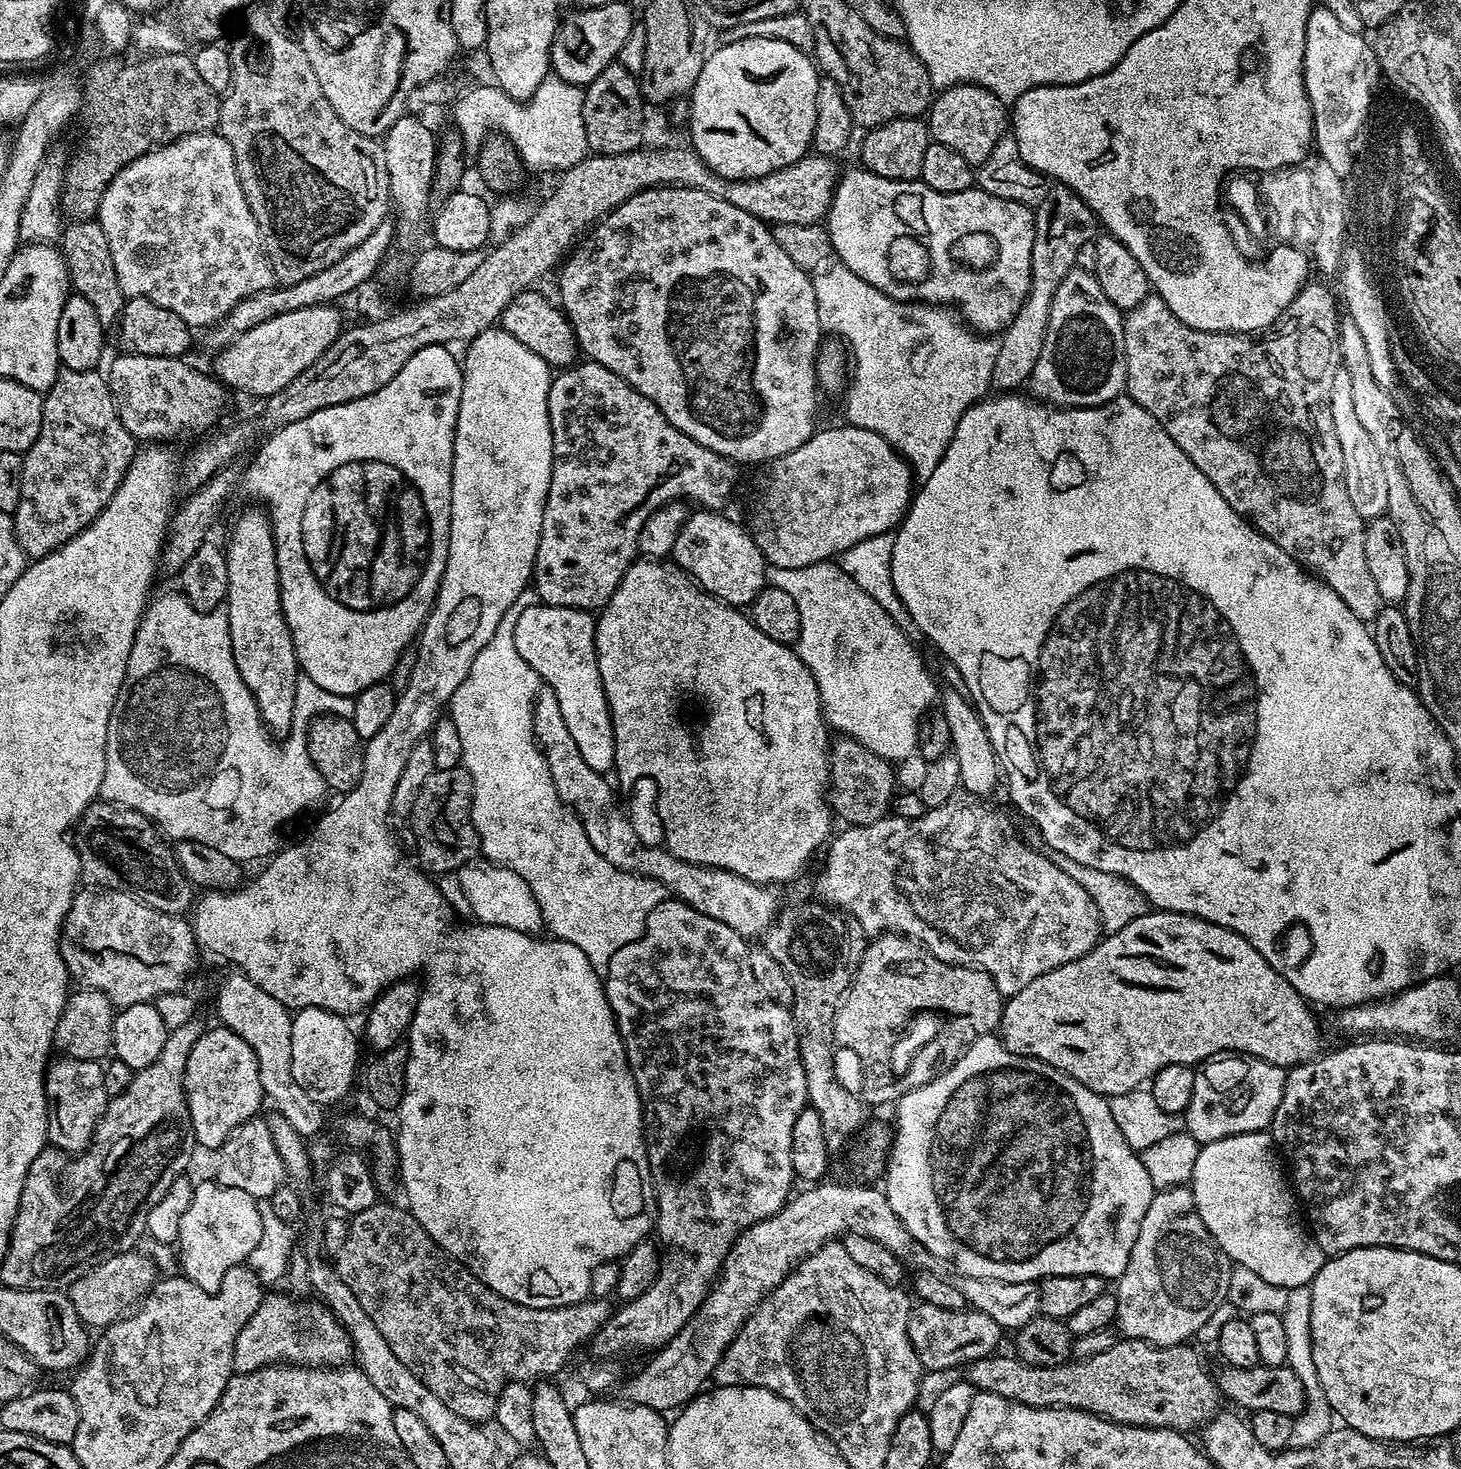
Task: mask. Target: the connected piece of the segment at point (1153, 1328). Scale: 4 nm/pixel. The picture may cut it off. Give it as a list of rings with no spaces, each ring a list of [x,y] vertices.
[[[1191,1187],[1159,1189],[1153,1195],[1150,1206],[1146,1206],[1146,1214],[1138,1226],[1134,1250],[1128,1255],[1126,1270],[1114,1284],[1115,1323],[1119,1335],[1129,1340],[1145,1340],[1158,1348],[1191,1341],[1226,1296],[1233,1267],[1228,1255],[1214,1242],[1210,1230],[1206,1230],[1202,1218],[1196,1212]]]

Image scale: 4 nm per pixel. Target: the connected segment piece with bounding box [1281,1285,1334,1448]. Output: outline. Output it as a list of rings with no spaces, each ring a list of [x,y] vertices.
[[[1309,1285],[1294,1287],[1288,1290],[1286,1304],[1281,1312],[1286,1333],[1287,1367],[1290,1367],[1302,1380],[1306,1390],[1307,1402],[1301,1416],[1293,1421],[1294,1431],[1290,1436],[1289,1447],[1296,1448],[1296,1440],[1304,1440],[1304,1432],[1316,1432],[1316,1444],[1328,1434],[1334,1426],[1334,1413],[1329,1400],[1318,1381],[1318,1370],[1315,1369],[1312,1335],[1310,1334],[1310,1313],[1313,1306],[1312,1290]]]

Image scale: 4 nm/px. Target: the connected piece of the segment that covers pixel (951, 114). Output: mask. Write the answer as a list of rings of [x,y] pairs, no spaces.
[[[955,84],[953,88],[945,87],[940,96],[933,99],[927,113],[929,137],[942,146],[950,146],[966,158],[974,166],[979,166],[990,158],[994,146],[1009,131],[1010,108],[1003,100],[999,100],[988,88],[977,84]]]

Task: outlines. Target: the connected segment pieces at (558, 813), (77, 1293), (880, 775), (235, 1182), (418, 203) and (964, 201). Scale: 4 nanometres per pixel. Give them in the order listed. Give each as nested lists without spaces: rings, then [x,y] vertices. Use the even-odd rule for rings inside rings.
[[[529,586],[524,589],[522,594],[506,610],[501,621],[498,622],[494,637],[475,655],[474,662],[471,663],[466,678],[463,679],[462,684],[458,686],[458,689],[452,695],[448,714],[454,722],[454,726],[458,728],[458,738],[462,738],[462,754],[464,755],[462,767],[472,775],[472,824],[476,828],[478,848],[482,853],[483,859],[493,864],[500,864],[504,868],[514,870],[514,874],[521,876],[530,886],[530,890],[538,902],[538,910],[542,910],[545,929],[555,939],[572,942],[574,946],[578,946],[578,950],[582,950],[582,954],[586,954],[586,958],[590,958],[590,966],[594,966],[596,972],[603,974],[608,971],[610,958],[614,958],[614,954],[618,954],[618,950],[622,950],[622,946],[632,944],[644,933],[646,918],[650,918],[650,910],[654,910],[654,906],[658,906],[664,900],[669,899],[670,893],[668,889],[663,888],[656,880],[646,880],[643,876],[635,876],[634,874],[623,872],[614,866],[610,866],[610,862],[606,862],[606,858],[602,858],[602,854],[598,854],[598,850],[594,850],[594,846],[590,846],[590,842],[584,833],[584,827],[580,825],[576,828],[576,825],[580,823],[579,816],[571,808],[564,805],[557,791],[554,790],[554,782],[550,775],[546,758],[544,753],[540,751],[540,747],[536,742],[536,736],[533,734],[532,703],[535,700],[536,685],[534,686],[534,682],[536,683],[536,675],[532,667],[522,658],[517,650],[517,646],[514,644],[514,629],[517,625],[518,618],[522,616],[524,610],[537,602],[536,591],[533,587]]]
[[[138,1250],[114,1254],[106,1262],[95,1264],[67,1289],[78,1318],[89,1329],[103,1330],[129,1315],[152,1290],[158,1279],[155,1265]]]
[[[840,736],[833,739],[830,744],[828,754],[828,784],[826,795],[829,805],[837,817],[840,816],[845,821],[845,825],[869,826],[872,822],[878,822],[889,815],[894,804],[894,793],[897,791],[897,773],[889,761],[884,760],[878,754],[866,750],[857,740],[852,740],[849,736]]]
[[[257,1114],[234,1129],[218,1150],[217,1156],[220,1157],[216,1160],[216,1183],[246,1190],[246,1194],[257,1201],[274,1194],[274,1190],[278,1190],[285,1183],[284,1163],[278,1154],[278,1146],[274,1146],[274,1138],[270,1138],[270,1128],[263,1115]]]
[[[405,114],[394,122],[394,126],[382,137],[386,174],[388,175],[388,195],[394,209],[394,223],[399,235],[412,236],[420,228],[424,215],[428,212],[428,195],[433,195],[436,179],[436,150],[438,136],[435,136],[418,117]]]
[[[856,166],[853,172],[848,172],[845,176],[843,173],[836,181],[836,193],[832,196],[832,205],[826,217],[826,227],[835,259],[843,267],[858,274],[858,278],[870,282],[870,286],[882,290],[882,294],[895,300],[951,306],[959,313],[967,327],[980,334],[1003,332],[1018,314],[1018,310],[1024,299],[1028,297],[1028,291],[1032,285],[1032,251],[1034,250],[1034,230],[1036,229],[1033,209],[1029,205],[1010,202],[1006,198],[998,198],[994,194],[983,192],[979,186],[967,188],[958,194],[942,194],[938,190],[930,190],[930,186],[926,186],[920,180],[891,180]]]

